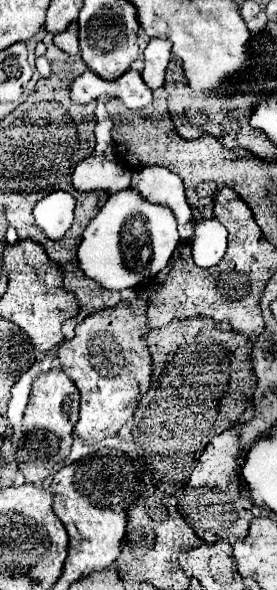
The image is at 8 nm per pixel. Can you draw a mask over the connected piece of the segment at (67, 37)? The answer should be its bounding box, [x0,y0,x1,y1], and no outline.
[54,22,80,56]

